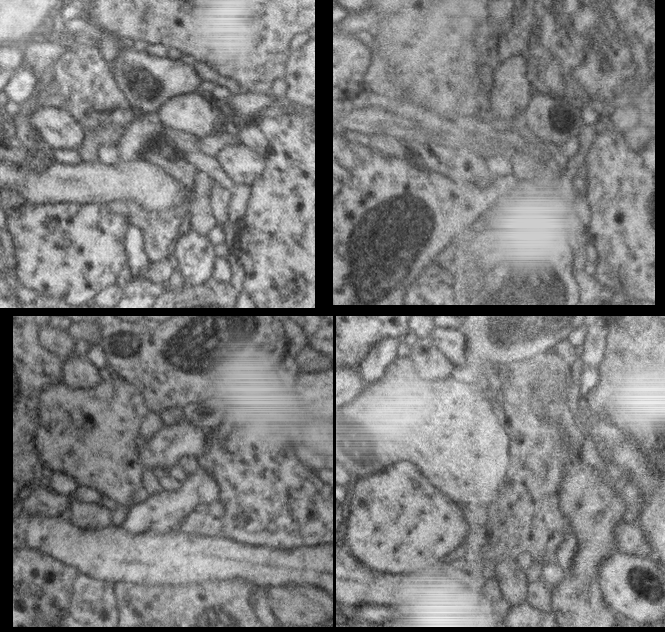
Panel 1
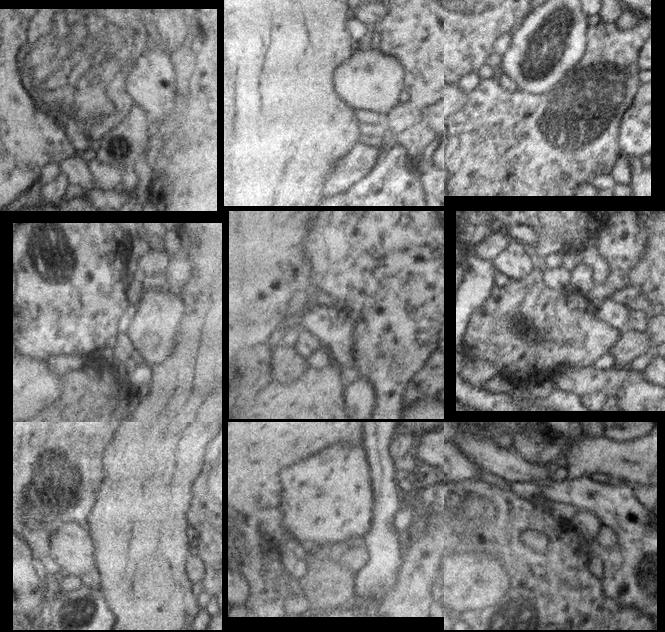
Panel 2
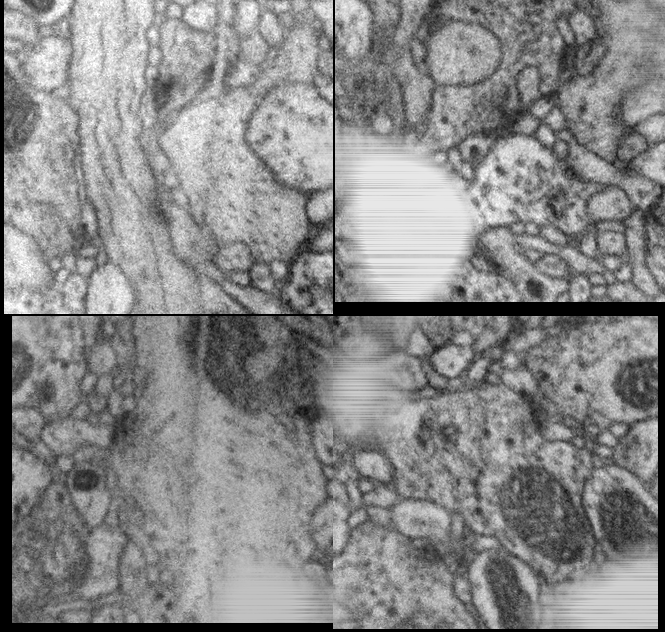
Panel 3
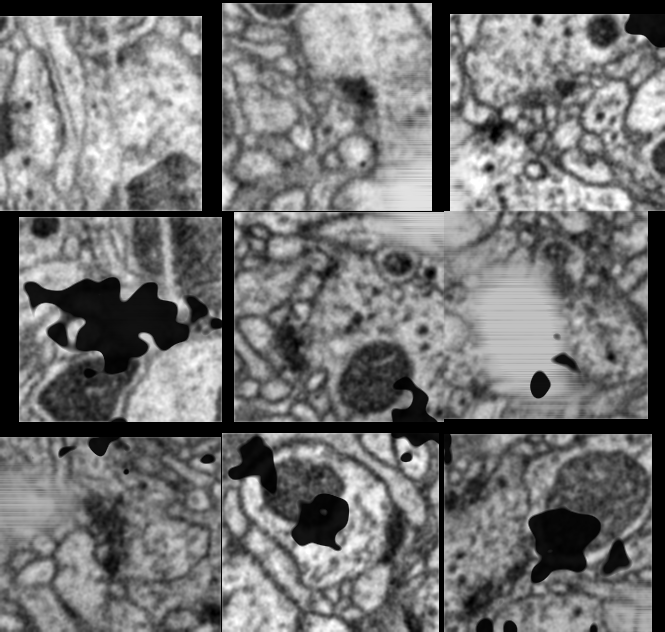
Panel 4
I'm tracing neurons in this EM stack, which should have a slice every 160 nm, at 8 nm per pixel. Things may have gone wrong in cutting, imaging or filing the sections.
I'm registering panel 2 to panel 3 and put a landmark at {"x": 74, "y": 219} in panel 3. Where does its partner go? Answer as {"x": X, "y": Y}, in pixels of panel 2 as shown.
{"x": 121, "y": 413}

